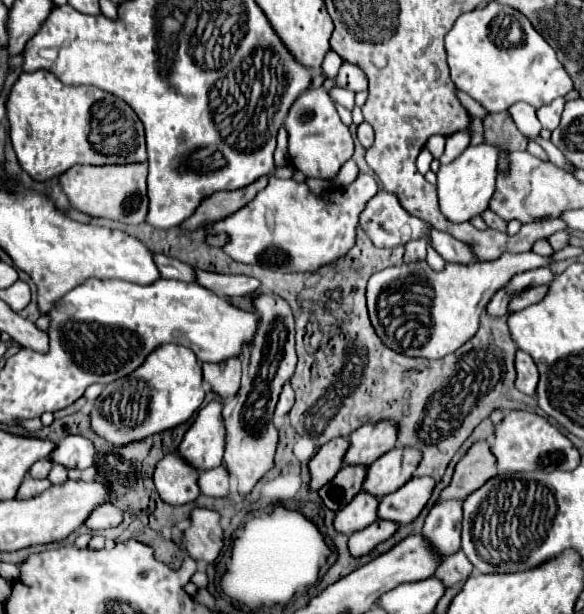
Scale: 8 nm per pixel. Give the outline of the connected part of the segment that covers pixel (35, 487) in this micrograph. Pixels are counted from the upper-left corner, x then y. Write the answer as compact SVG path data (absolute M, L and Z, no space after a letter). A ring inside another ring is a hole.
M26 476L26 478L24 478L24 482L22 482L22 486L18 488L16 498L18 498L18 500L34 498L34 496L38 496L40 492L44 492L46 488L50 488L50 482L48 482L48 480L34 480L34 478Z

